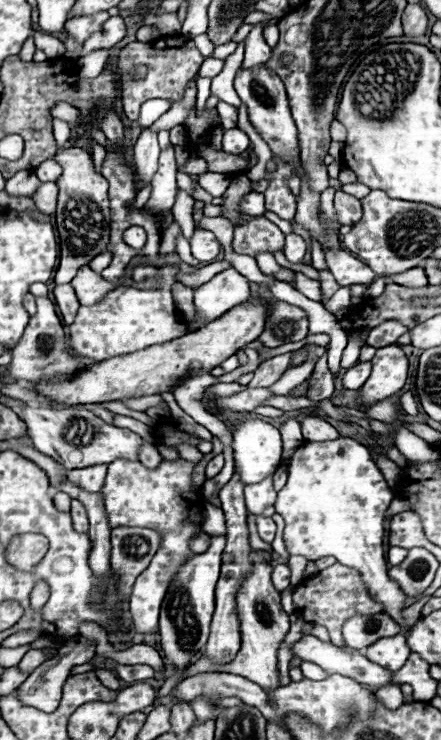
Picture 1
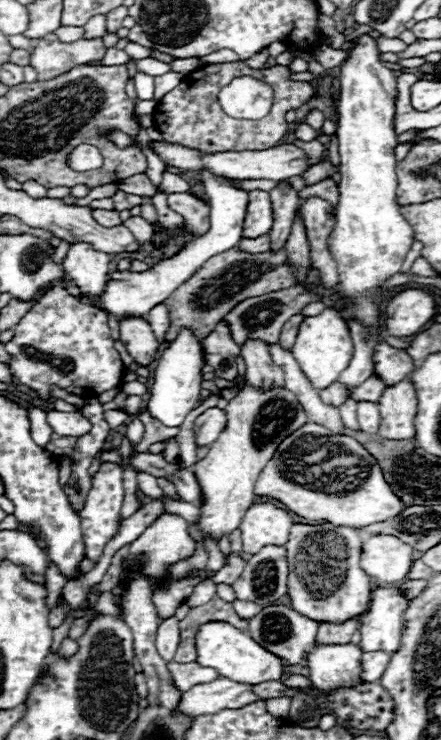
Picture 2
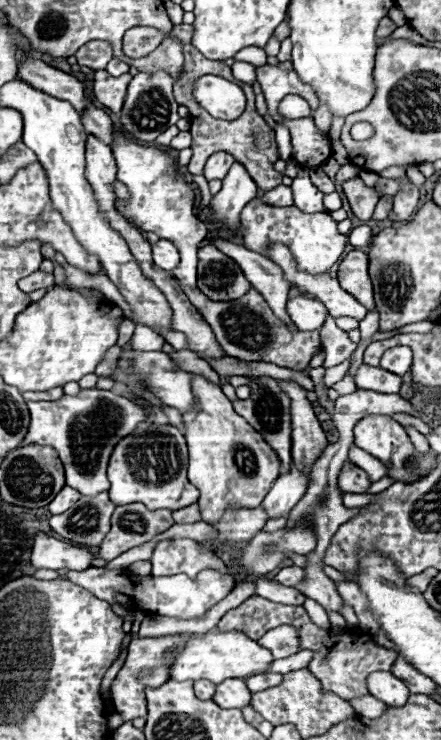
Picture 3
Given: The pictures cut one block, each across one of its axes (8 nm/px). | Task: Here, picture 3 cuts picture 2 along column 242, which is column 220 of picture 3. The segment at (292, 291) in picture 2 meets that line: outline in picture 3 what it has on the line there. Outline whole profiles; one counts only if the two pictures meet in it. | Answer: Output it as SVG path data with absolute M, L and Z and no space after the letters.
M182 286L190 302L198 308L200 314L204 314L204 320L212 326L218 342L226 350L228 356L248 360L248 362L272 362L282 368L292 368L292 370L304 370L310 362L312 356L316 356L322 348L320 344L320 330L314 332L290 332L282 320L278 320L272 310L268 308L266 300L250 288L240 300L230 300L230 302L216 302L208 300L202 292L192 292L190 288Z

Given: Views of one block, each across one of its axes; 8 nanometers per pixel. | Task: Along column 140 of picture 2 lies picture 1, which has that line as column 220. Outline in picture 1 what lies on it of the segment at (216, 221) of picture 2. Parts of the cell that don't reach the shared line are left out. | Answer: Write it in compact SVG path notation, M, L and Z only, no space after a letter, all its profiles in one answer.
M234 268L218 272L212 280L194 290L194 306L200 316L198 328L220 318L224 312L250 298L250 282Z

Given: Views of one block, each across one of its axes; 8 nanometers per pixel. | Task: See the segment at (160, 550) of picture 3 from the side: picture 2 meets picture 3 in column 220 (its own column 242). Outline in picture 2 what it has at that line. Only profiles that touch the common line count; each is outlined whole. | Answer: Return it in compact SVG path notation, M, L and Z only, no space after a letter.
M230 554L228 562L224 564L224 568L214 574L214 582L216 584L234 584L238 580L238 576L242 574L244 564L246 562L238 554Z

